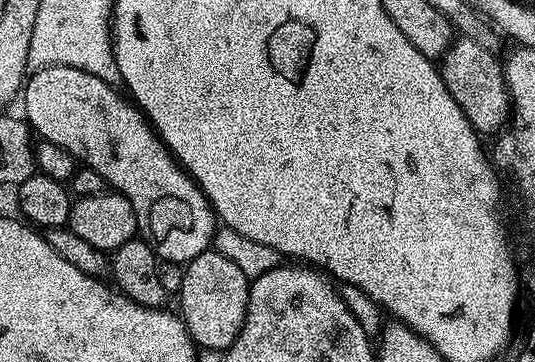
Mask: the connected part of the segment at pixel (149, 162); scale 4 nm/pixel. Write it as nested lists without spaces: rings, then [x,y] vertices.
[[[47,65],[45,69],[36,69],[29,74],[28,80],[24,85],[24,98],[26,97],[26,113],[24,112],[25,120],[28,122],[31,130],[41,140],[51,141],[56,143],[60,147],[64,147],[64,151],[68,151],[76,159],[82,157],[85,164],[92,170],[96,171],[101,175],[107,183],[107,186],[111,190],[124,194],[127,199],[132,203],[132,207],[136,211],[136,219],[140,223],[140,237],[141,240],[146,241],[152,247],[152,251],[164,261],[177,261],[179,263],[189,263],[192,259],[196,259],[202,253],[207,252],[211,248],[214,231],[216,228],[216,218],[214,216],[214,210],[210,208],[210,200],[202,193],[201,189],[198,188],[189,173],[170,156],[166,146],[158,140],[158,134],[154,132],[150,127],[149,121],[142,114],[142,110],[137,105],[131,103],[115,86],[110,85],[104,79],[100,79],[96,75],[91,73],[85,73],[80,71],[76,67],[64,67],[63,65]]]

